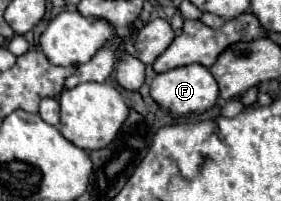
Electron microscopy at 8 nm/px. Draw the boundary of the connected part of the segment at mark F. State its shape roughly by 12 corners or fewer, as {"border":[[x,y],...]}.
{"border":[[189,64],[157,74],[151,96],[171,114],[215,106],[217,80]]}

